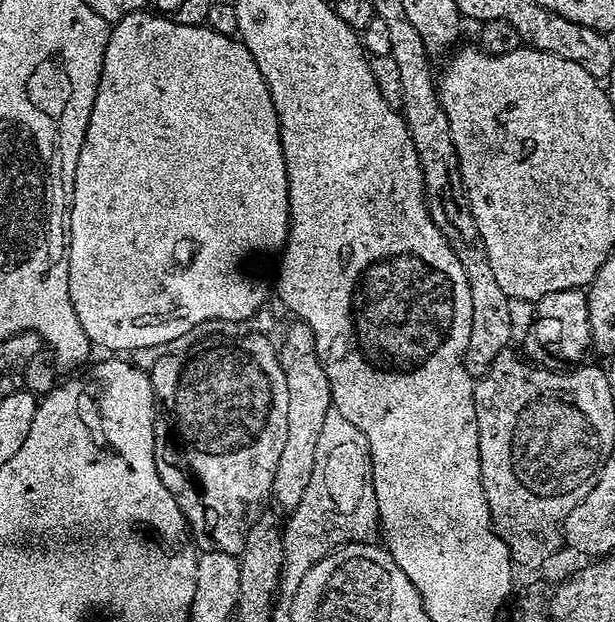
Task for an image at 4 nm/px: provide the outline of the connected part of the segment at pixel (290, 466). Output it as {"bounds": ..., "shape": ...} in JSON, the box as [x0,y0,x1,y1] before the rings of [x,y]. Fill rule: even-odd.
{"bounds":[272,322,333,510],"shape":[[[293,322],[285,332],[285,345],[280,345],[279,355],[283,378],[287,378],[287,442],[283,445],[279,467],[275,470],[272,499],[275,504],[277,500],[278,509],[292,510],[303,502],[303,494],[311,483],[311,473],[315,471],[315,449],[323,422],[327,422],[327,414],[333,408],[333,399],[331,382],[327,382],[327,374],[317,357],[315,334],[311,326]]]}

